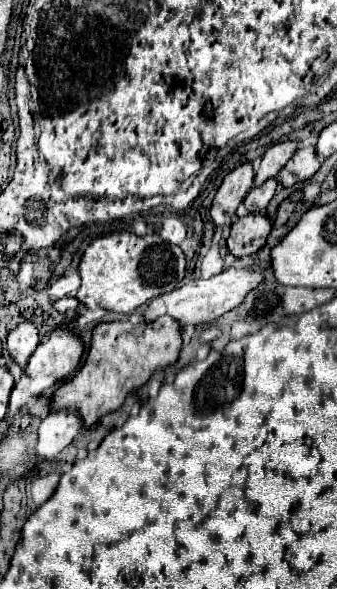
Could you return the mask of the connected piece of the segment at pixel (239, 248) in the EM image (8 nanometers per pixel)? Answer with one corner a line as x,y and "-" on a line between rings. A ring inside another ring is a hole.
247,214
245,218
239,218
231,226
227,238
227,250
239,258
251,256
265,244
269,232
271,232
271,220
265,214

